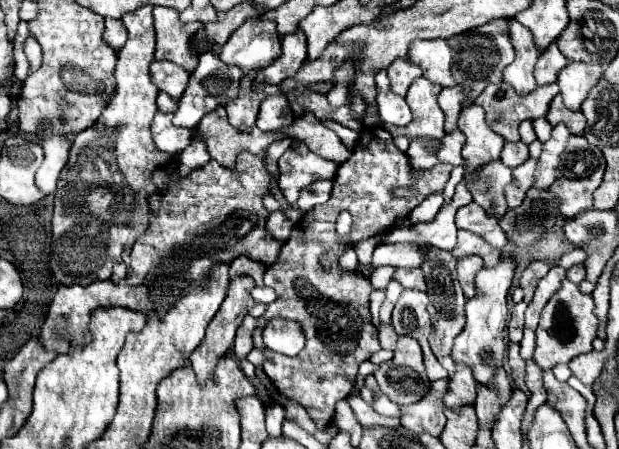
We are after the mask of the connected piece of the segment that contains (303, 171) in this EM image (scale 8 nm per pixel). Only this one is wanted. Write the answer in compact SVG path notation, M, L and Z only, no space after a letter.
M288 150L280 158L278 166L280 166L278 184L292 207L296 206L300 190L306 184L314 182L316 178L334 178L336 168L338 168L334 162L326 162L324 158L320 158L314 152L300 154L296 150Z

